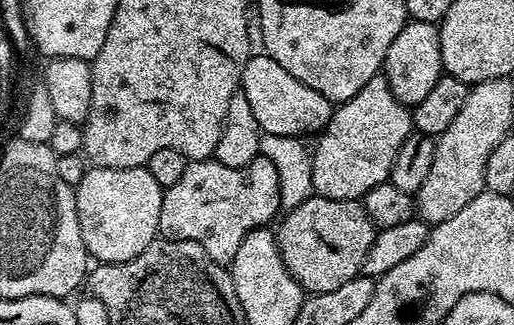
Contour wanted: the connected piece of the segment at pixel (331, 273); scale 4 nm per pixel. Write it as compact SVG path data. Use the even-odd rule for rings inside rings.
M314 196L303 200L284 217L280 219L281 227L275 230L279 256L306 295L335 292L361 274L377 230L360 201Z

